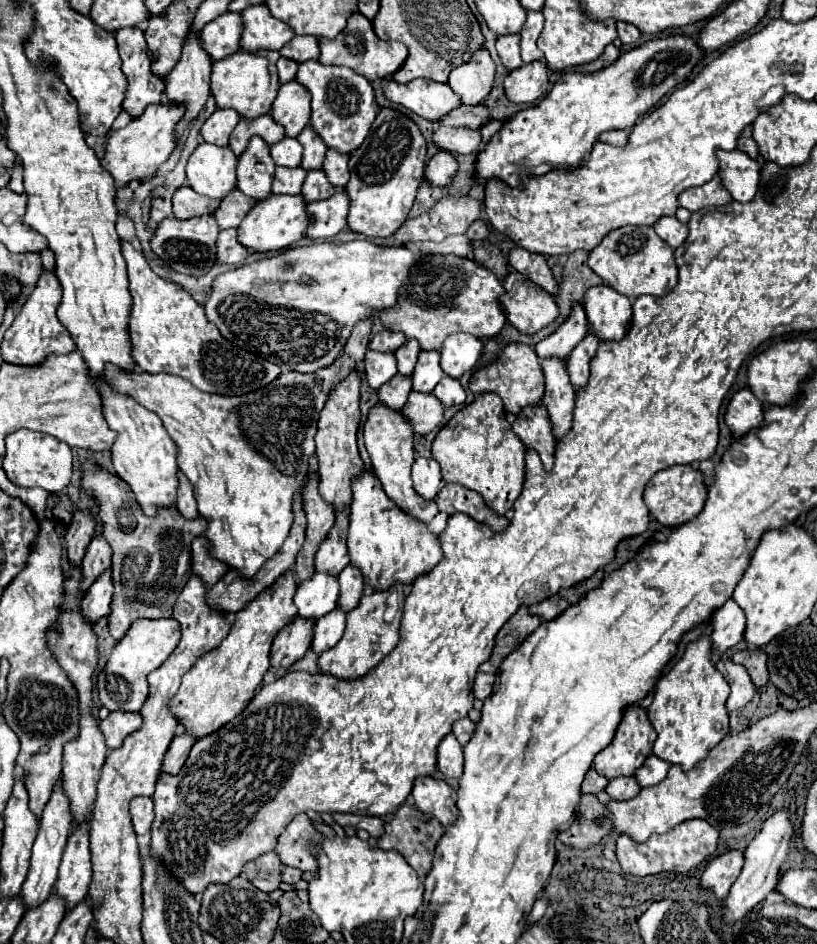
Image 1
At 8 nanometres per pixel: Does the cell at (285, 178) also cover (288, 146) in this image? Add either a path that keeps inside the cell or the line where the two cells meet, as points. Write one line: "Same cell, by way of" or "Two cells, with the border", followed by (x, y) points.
Two cells, with the border (277, 166), (287, 168), (296, 168), (300, 166)

